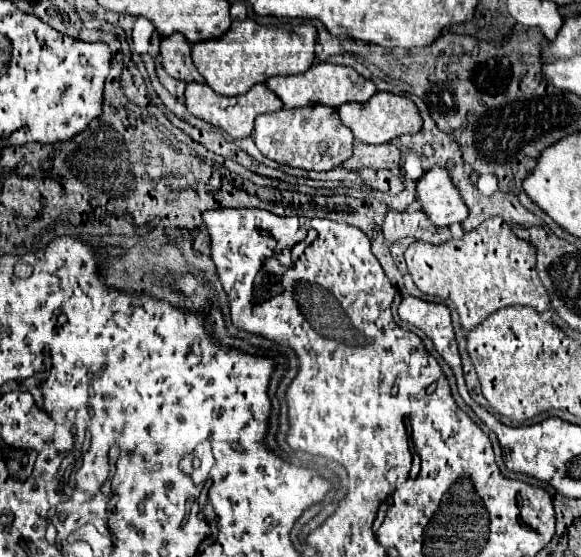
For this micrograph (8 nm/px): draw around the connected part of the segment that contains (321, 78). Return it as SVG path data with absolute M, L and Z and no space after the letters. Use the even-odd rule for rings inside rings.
M329 62L313 64L307 72L297 76L273 76L265 84L283 100L285 108L299 108L311 104L325 104L331 108L339 108L345 102L365 102L377 92L377 86L371 80L357 74L353 68Z

